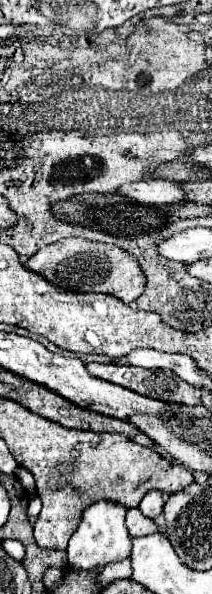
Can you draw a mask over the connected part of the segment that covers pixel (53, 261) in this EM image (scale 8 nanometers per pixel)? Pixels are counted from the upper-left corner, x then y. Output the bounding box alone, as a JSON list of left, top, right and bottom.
[25,237,145,305]

